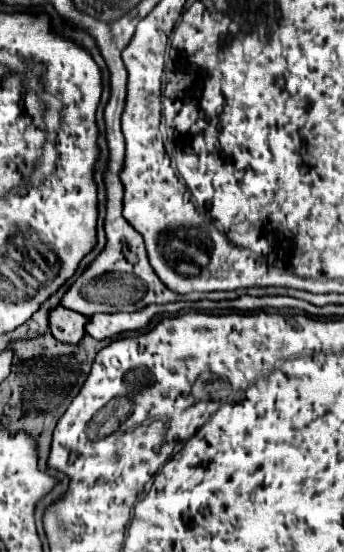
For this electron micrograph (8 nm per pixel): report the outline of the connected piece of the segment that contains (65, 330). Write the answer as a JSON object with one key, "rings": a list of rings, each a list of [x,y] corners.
{"rings":[[[62,306],[52,308],[48,314],[48,324],[50,324],[52,336],[56,340],[68,342],[68,344],[78,344],[82,340],[86,322],[88,322],[88,316],[66,310]]]}

